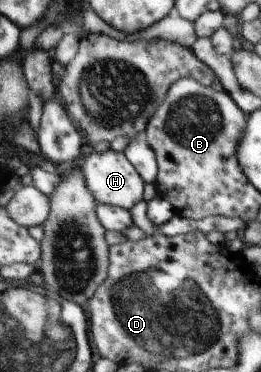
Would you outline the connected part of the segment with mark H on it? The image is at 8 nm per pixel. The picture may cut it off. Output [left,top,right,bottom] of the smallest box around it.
[79,147,145,211]

